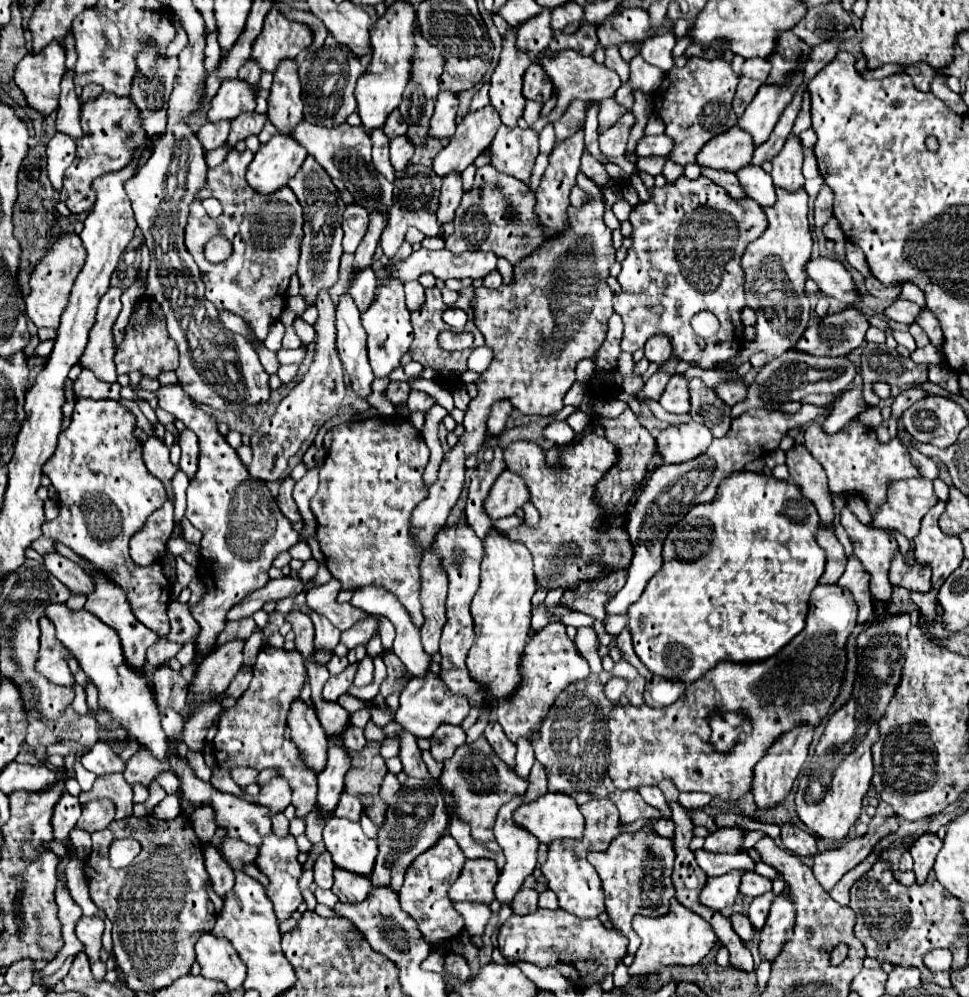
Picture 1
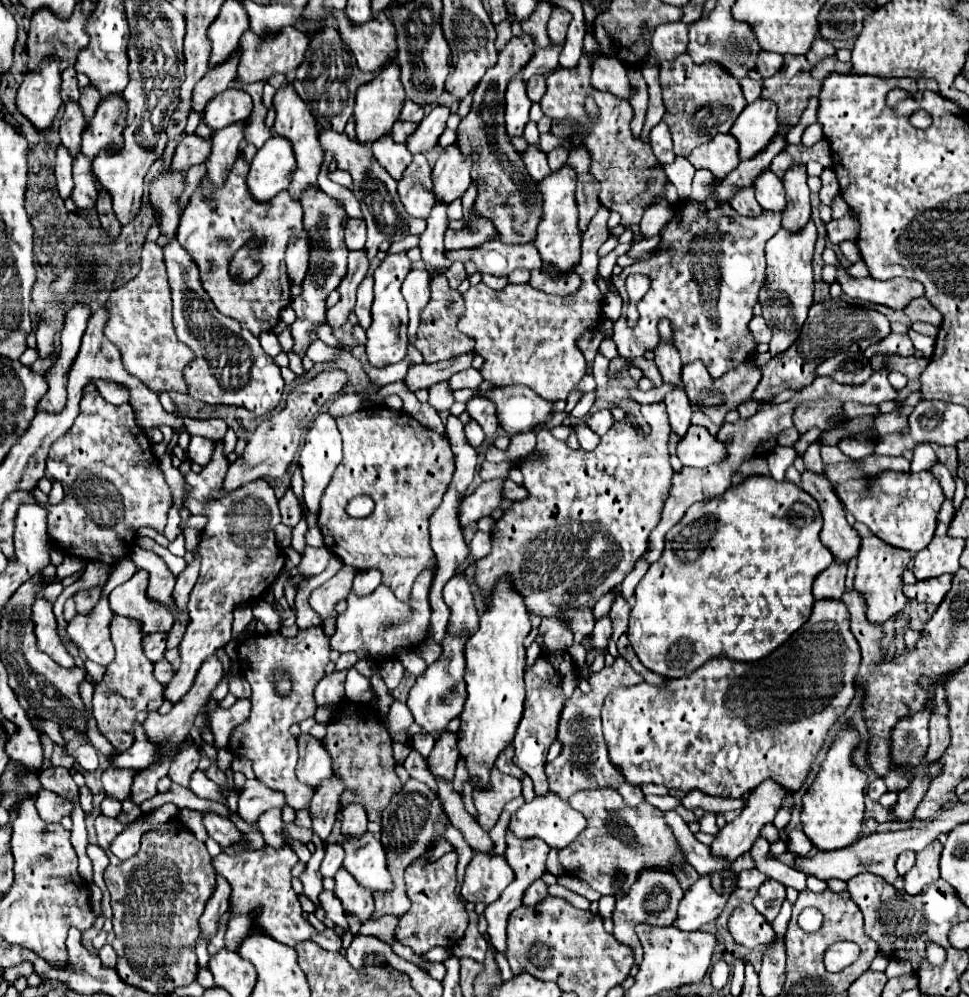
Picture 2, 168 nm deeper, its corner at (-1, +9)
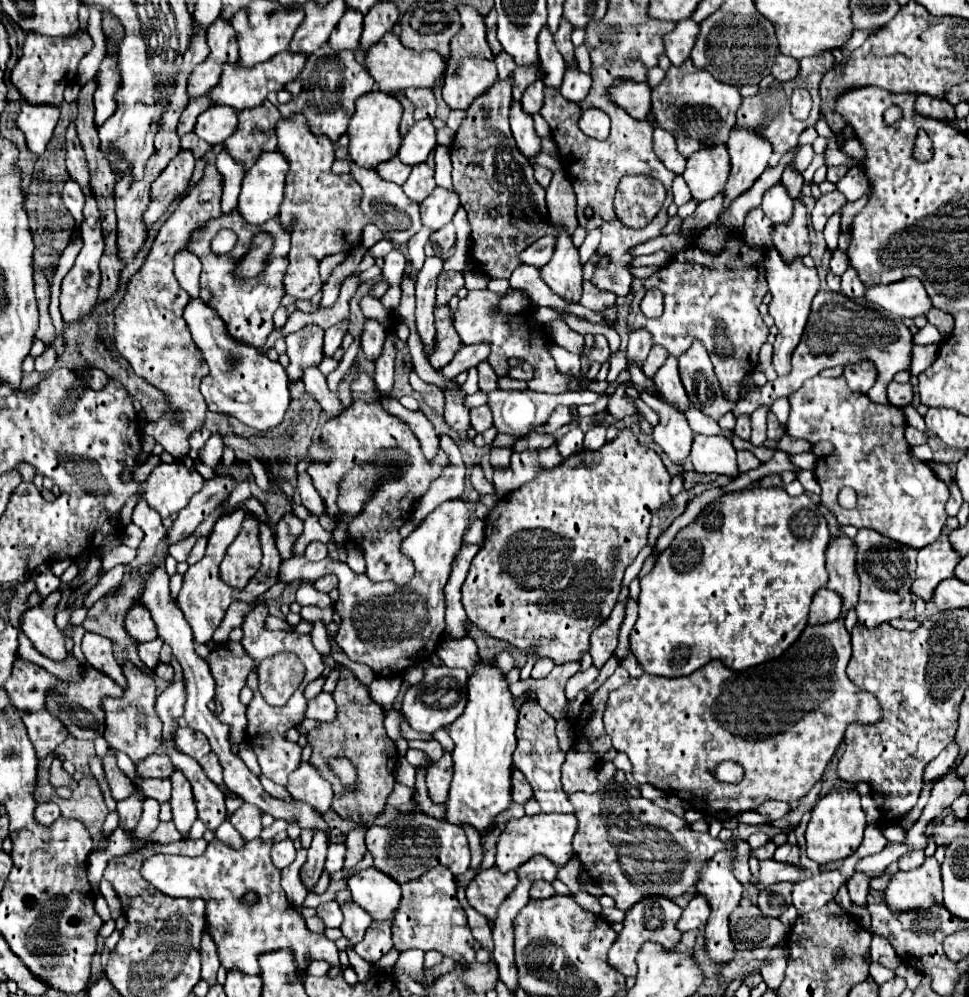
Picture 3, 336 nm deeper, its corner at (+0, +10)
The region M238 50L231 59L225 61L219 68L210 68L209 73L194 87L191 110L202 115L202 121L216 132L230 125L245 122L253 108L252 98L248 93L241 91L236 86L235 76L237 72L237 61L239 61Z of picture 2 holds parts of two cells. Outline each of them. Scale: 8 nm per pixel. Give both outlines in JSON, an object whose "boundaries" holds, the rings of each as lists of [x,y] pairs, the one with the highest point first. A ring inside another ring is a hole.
{"boundaries":[[[[238,50],[231,59],[225,61],[219,68],[210,68],[209,73],[194,87],[191,110],[203,114],[204,108],[209,101],[220,95],[226,89],[236,87],[235,76],[237,72],[237,61],[239,61]]],[[[238,86],[226,89],[206,104],[202,121],[216,132],[230,125],[245,122],[253,108],[252,98]]]]}

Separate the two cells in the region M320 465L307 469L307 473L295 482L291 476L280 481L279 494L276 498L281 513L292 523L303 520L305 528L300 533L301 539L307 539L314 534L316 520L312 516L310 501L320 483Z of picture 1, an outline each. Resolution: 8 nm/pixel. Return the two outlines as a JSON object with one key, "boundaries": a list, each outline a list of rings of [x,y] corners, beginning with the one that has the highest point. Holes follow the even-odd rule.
{"boundaries":[[[[316,464],[307,469],[307,473],[301,478],[301,480],[296,482],[294,486],[293,498],[297,503],[298,510],[301,513],[305,525],[304,530],[300,533],[301,539],[307,539],[314,534],[316,529],[316,520],[312,516],[310,501],[314,494],[317,493],[320,483],[320,467],[320,465]]],[[[291,476],[280,481],[279,494],[276,498],[281,513],[292,523],[302,520],[297,503],[293,498],[295,480]]]]}

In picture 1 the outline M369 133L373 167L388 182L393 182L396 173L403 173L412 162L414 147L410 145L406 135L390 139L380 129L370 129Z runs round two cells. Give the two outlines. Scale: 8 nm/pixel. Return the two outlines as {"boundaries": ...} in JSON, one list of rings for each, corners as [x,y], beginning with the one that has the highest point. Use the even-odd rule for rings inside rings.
{"boundaries":[[[[370,129],[370,138],[372,140],[372,163],[375,170],[382,174],[388,182],[393,182],[396,178],[396,170],[390,162],[390,138],[383,130]]],[[[406,135],[390,139],[390,162],[396,173],[403,173],[412,162],[414,147],[410,145]]]]}

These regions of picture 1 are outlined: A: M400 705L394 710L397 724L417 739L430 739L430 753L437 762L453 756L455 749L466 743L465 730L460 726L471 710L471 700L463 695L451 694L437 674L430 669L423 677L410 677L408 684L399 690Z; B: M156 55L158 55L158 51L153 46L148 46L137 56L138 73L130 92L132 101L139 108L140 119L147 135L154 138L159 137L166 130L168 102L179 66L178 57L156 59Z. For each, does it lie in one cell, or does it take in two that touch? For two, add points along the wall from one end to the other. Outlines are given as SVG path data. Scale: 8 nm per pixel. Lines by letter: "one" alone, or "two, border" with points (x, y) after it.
A: two, border (459, 725), (448, 722), (441, 724), (430, 736), (430, 739)
B: one

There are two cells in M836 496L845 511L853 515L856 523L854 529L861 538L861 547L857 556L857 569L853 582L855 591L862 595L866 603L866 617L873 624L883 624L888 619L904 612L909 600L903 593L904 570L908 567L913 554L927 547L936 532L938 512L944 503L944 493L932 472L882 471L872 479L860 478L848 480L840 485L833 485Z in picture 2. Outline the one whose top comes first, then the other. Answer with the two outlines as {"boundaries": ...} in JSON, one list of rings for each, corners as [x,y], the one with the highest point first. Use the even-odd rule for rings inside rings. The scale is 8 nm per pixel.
{"boundaries":[[[[882,471],[872,479],[860,478],[833,485],[845,511],[888,545],[913,554],[927,547],[936,532],[938,512],[944,493],[932,472]]],[[[856,522],[853,524],[854,529],[859,533],[861,538],[861,547],[857,556],[857,569],[853,582],[855,591],[862,595],[866,603],[866,617],[873,624],[883,624],[888,619],[896,617],[904,612],[909,600],[903,593],[903,576],[904,570],[908,567],[913,553],[892,547],[876,537],[869,527],[863,523]]]]}

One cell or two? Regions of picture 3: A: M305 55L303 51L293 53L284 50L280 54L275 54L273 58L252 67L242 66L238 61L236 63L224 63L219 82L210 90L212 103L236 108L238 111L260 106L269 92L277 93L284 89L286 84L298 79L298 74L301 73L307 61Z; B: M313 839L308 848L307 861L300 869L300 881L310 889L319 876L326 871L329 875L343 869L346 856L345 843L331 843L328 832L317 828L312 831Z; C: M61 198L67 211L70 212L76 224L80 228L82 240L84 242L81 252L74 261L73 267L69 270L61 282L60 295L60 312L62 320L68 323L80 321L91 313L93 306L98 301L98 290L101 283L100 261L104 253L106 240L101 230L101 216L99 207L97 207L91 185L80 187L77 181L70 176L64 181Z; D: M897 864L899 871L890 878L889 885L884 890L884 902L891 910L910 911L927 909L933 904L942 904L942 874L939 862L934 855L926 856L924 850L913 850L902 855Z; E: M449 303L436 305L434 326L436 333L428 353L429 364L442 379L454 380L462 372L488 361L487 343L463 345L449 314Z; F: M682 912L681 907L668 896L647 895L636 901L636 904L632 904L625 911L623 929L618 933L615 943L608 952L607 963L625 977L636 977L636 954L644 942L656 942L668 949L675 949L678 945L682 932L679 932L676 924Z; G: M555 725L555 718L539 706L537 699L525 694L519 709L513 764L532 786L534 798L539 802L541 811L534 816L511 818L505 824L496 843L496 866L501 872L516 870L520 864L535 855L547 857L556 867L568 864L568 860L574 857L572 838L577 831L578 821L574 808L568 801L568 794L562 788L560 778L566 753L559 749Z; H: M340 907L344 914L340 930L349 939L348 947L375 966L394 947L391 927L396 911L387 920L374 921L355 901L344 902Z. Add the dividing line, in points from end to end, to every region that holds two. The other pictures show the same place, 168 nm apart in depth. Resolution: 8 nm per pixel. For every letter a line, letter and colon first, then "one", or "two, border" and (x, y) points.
A: one
B: two, border (330, 842), (327, 845), (325, 854), (324, 870)
C: two, border (82, 187), (82, 219), (78, 225)
D: two, border (926, 857), (921, 865), (913, 869), (899, 870)
E: two, border (464, 345), (449, 361), (435, 370)
F: one
G: two, border (541, 811), (557, 812), (573, 813)
H: two, border (373, 920), (363, 934), (352, 948)

